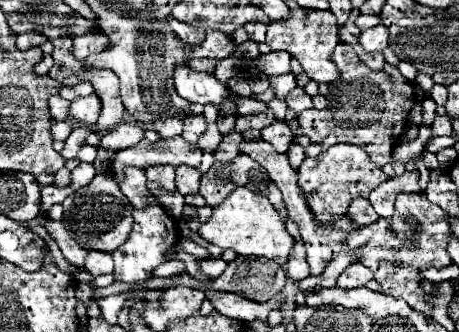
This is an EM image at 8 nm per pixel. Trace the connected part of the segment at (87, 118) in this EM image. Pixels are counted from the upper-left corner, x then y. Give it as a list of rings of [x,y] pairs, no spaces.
[[[97,94],[85,96],[85,98],[77,98],[71,104],[71,120],[69,124],[95,124],[101,112],[101,100],[97,98]]]

